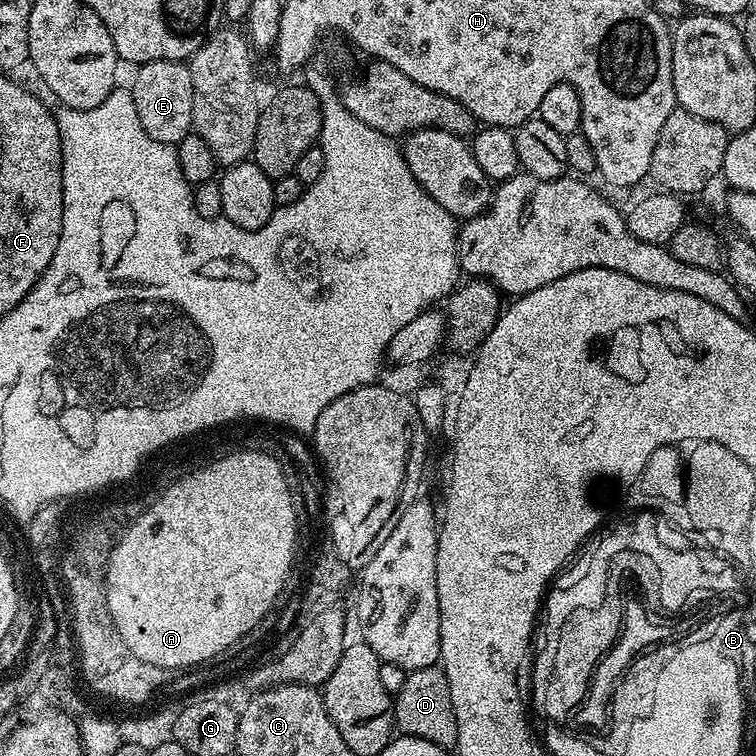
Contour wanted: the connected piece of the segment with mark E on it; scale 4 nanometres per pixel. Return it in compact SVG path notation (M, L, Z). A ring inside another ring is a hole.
M151 60L135 69L130 91L138 120L146 134L156 142L175 146L192 130L193 78L191 67L178 60Z

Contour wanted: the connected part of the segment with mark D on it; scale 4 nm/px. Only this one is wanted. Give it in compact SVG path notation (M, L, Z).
M431 664L411 669L402 682L402 690L394 693L392 718L395 727L405 736L422 738L449 750L455 749L458 722L454 718L454 702L450 702L450 682L446 682L443 668Z

